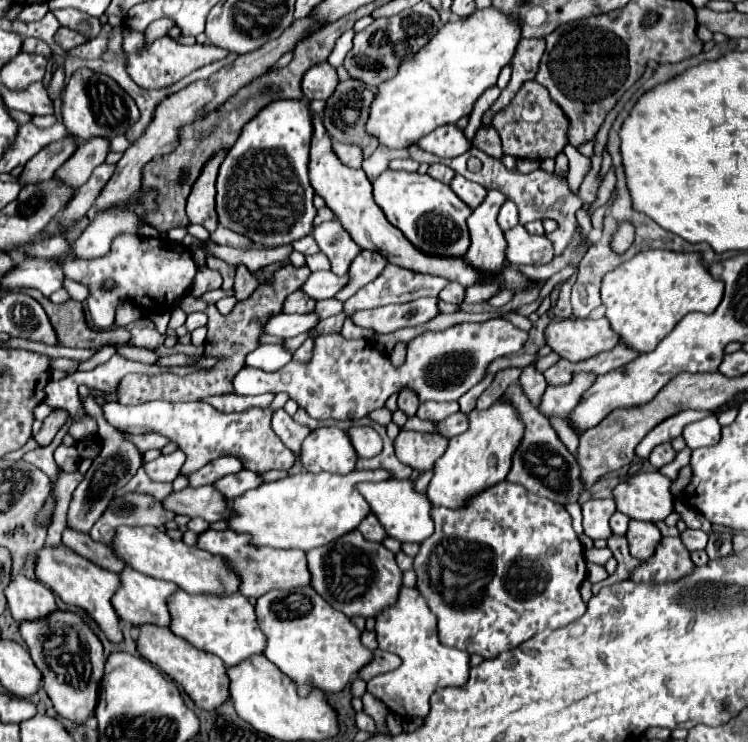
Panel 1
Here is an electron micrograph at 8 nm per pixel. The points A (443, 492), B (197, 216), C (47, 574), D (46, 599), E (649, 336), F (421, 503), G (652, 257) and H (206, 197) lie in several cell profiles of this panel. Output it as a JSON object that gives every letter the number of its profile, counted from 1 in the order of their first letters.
{"A":1,"B":2,"C":3,"D":4,"E":5,"F":6,"G":5,"H":2}

